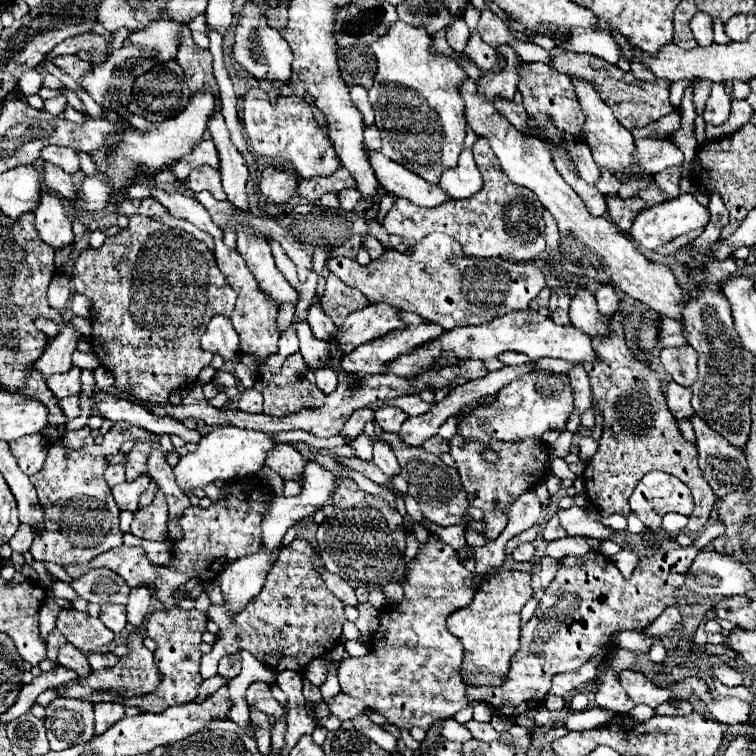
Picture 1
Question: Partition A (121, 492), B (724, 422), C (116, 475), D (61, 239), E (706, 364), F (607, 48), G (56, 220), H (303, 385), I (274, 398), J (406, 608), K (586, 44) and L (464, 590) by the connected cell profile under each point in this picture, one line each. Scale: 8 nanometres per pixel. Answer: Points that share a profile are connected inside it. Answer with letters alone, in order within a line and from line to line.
A
B E
C
D G
F K
H I
J L

